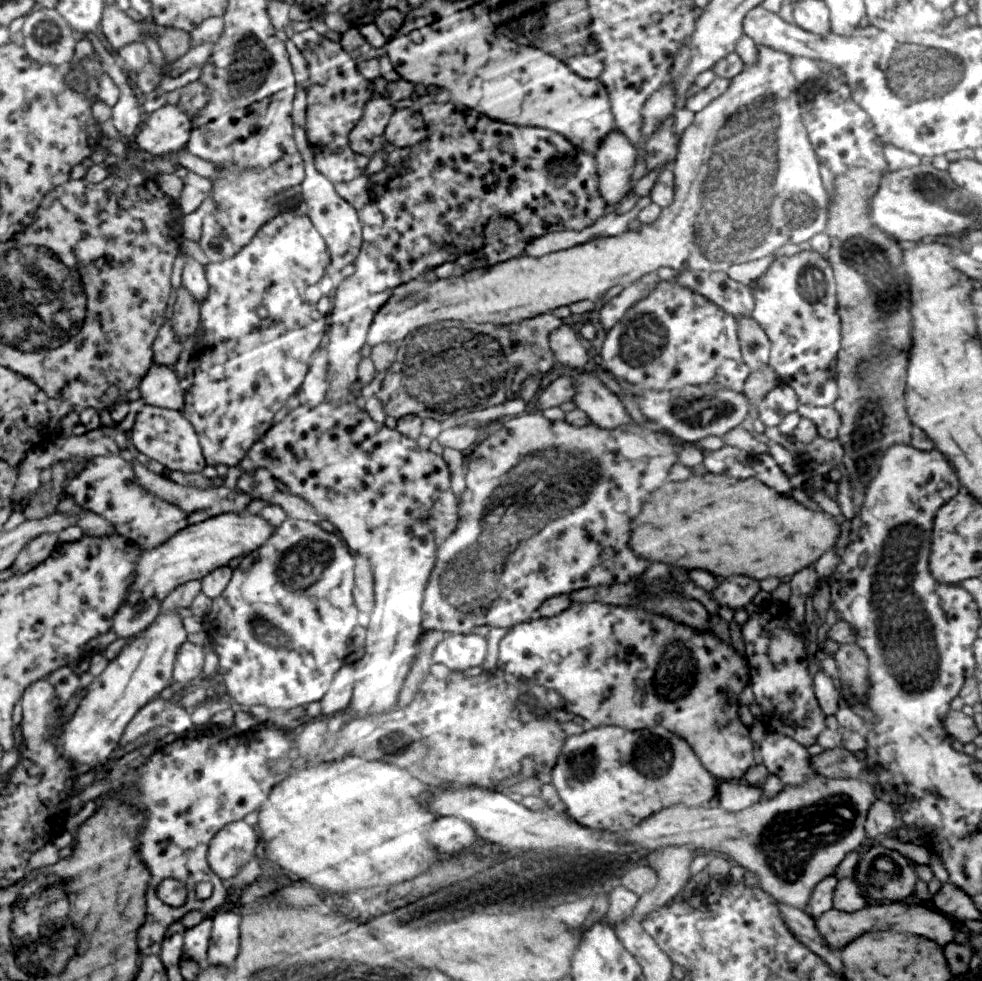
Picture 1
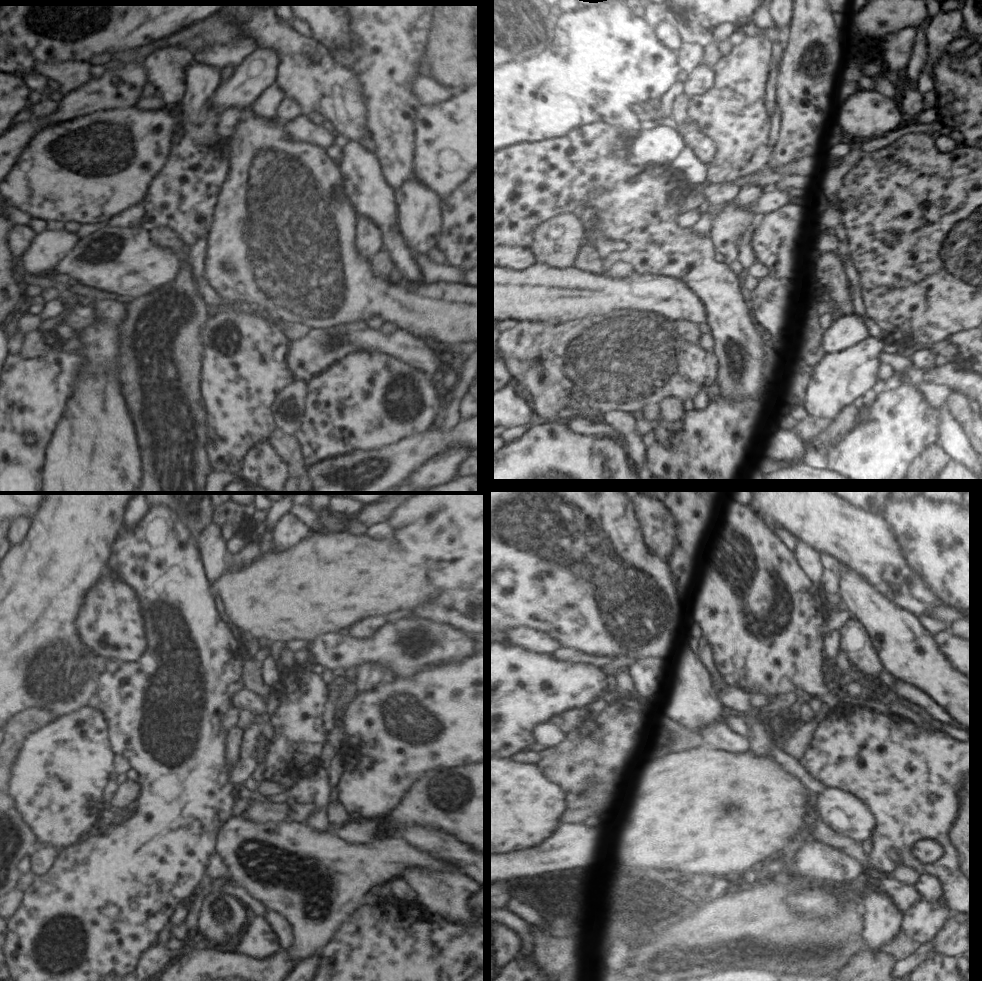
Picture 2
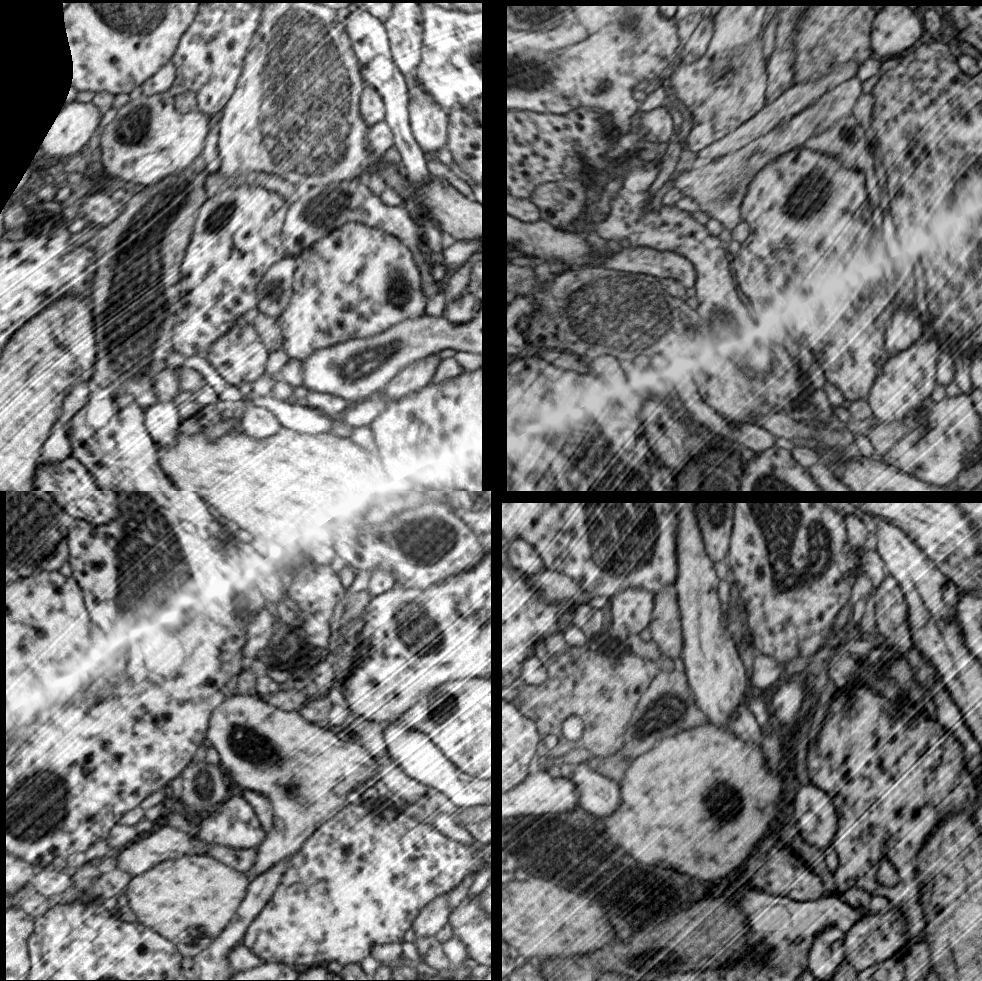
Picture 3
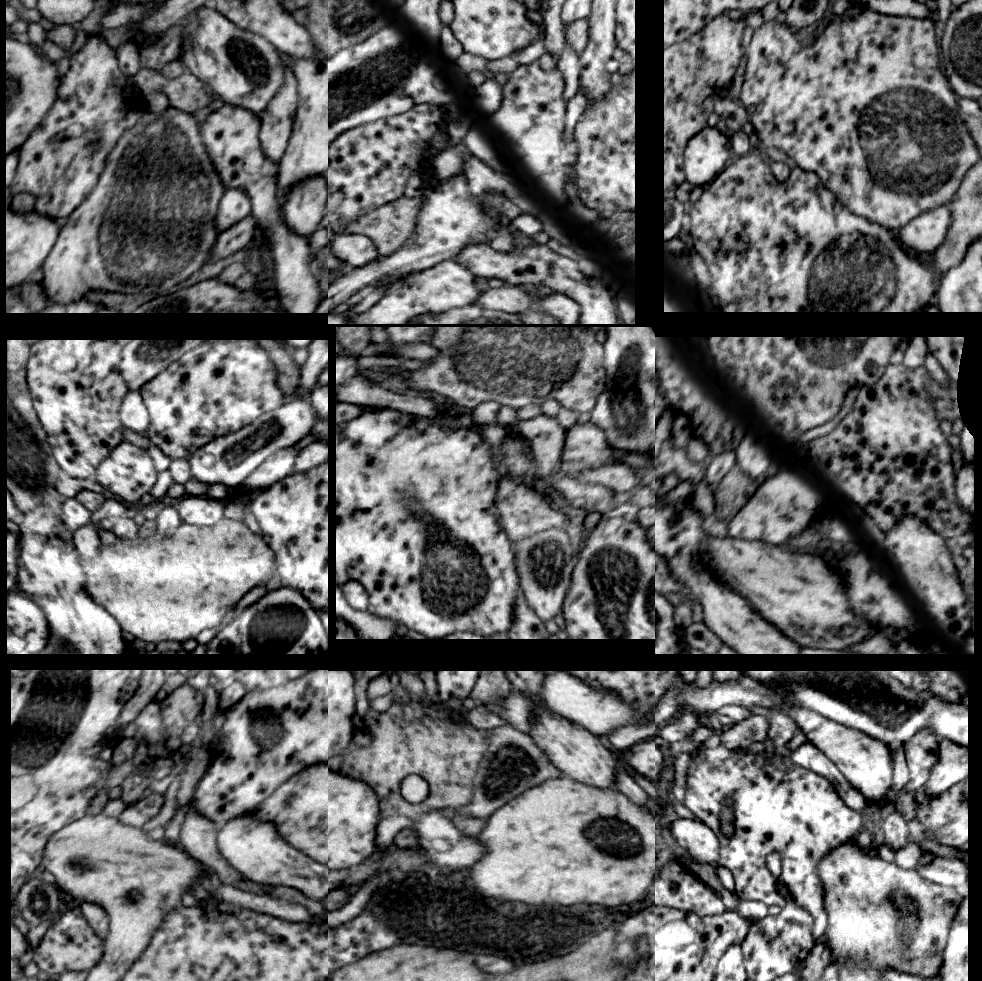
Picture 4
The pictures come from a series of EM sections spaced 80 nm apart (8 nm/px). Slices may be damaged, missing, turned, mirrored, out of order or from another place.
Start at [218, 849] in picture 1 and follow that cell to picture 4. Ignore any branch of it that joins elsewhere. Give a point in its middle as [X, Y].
[699, 842]

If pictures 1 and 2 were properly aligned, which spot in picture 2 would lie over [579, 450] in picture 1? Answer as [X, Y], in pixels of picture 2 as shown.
[501, 473]

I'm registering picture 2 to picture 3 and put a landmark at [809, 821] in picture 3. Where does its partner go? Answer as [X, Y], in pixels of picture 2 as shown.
[833, 815]

